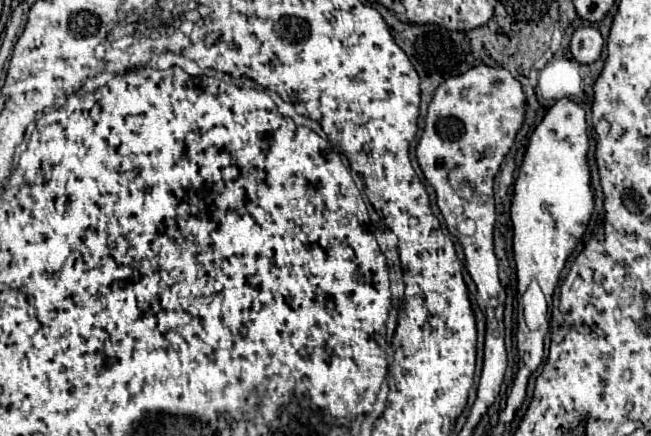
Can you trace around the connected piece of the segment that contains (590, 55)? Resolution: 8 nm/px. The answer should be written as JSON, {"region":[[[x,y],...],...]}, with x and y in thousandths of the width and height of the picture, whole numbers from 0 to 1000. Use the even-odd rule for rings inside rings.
{"region":[[[894,57],[879,80],[876,117],[888,144],[919,140],[925,126],[925,108],[928,108],[928,89],[925,89],[922,71],[909,57]]]}

